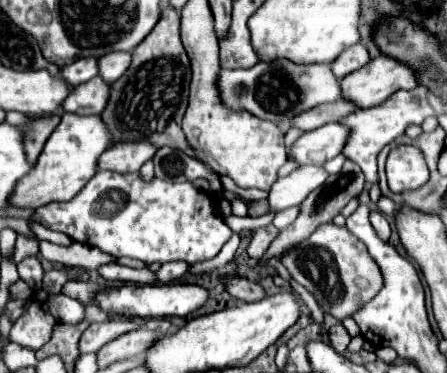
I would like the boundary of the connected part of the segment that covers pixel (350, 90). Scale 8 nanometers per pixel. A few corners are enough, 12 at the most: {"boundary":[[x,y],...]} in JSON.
{"boundary":[[380,55],[346,75],[344,97],[376,107],[420,85],[416,69]]}

